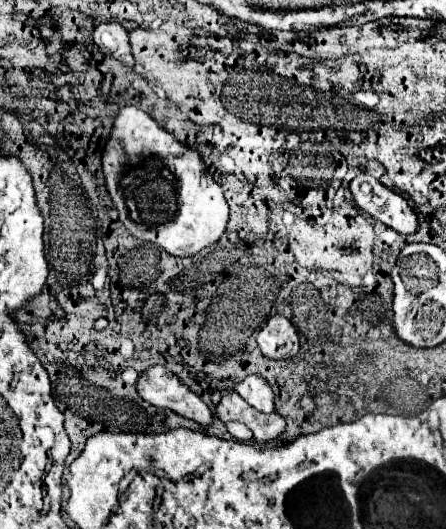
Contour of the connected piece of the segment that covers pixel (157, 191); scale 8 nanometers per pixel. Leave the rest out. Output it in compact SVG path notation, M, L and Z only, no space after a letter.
M133 105L121 107L113 121L113 129L103 149L103 175L109 197L119 211L119 221L141 241L151 241L175 257L189 257L199 253L203 247L217 243L217 239L225 233L229 205L221 187L209 175L199 151L177 141L149 113Z

